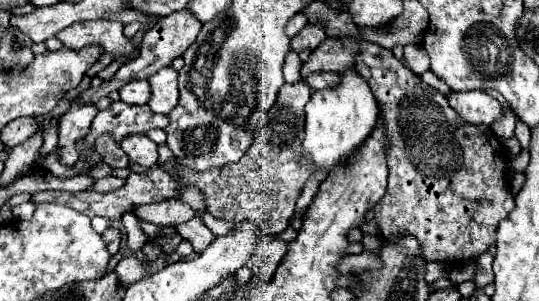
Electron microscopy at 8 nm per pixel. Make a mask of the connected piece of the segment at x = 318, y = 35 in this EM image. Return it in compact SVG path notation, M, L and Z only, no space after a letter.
M306 25L292 41L290 41L290 51L300 55L302 51L312 51L316 49L322 41L326 39L326 33L322 25Z

